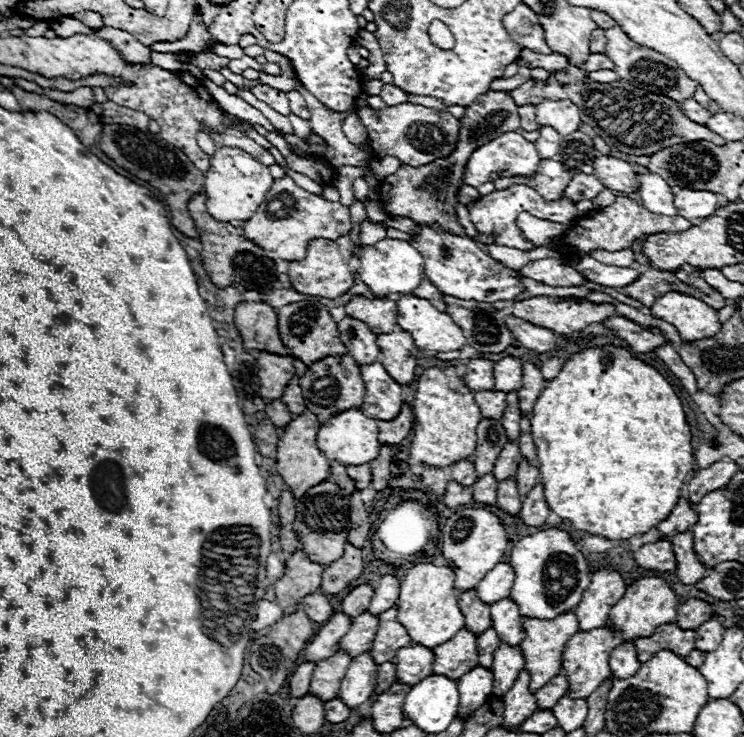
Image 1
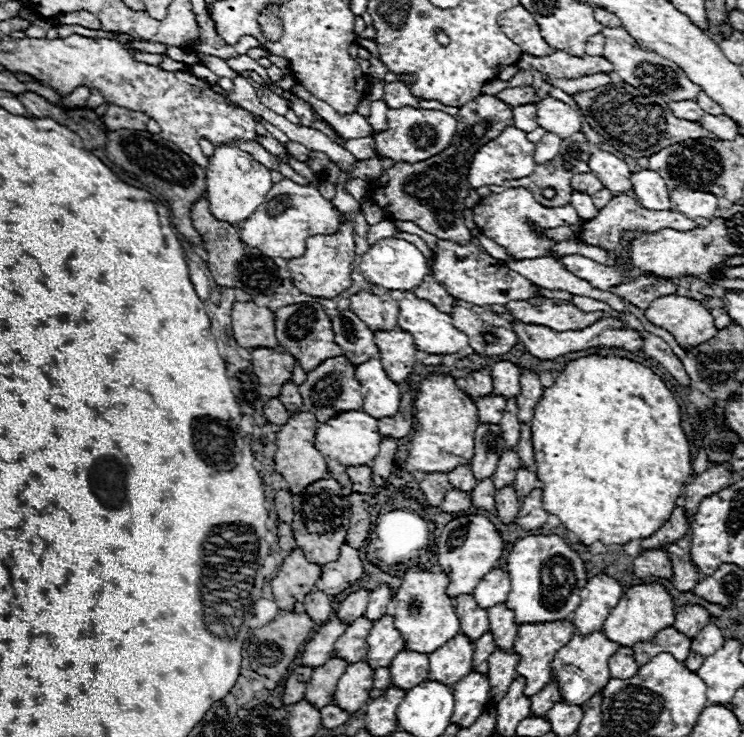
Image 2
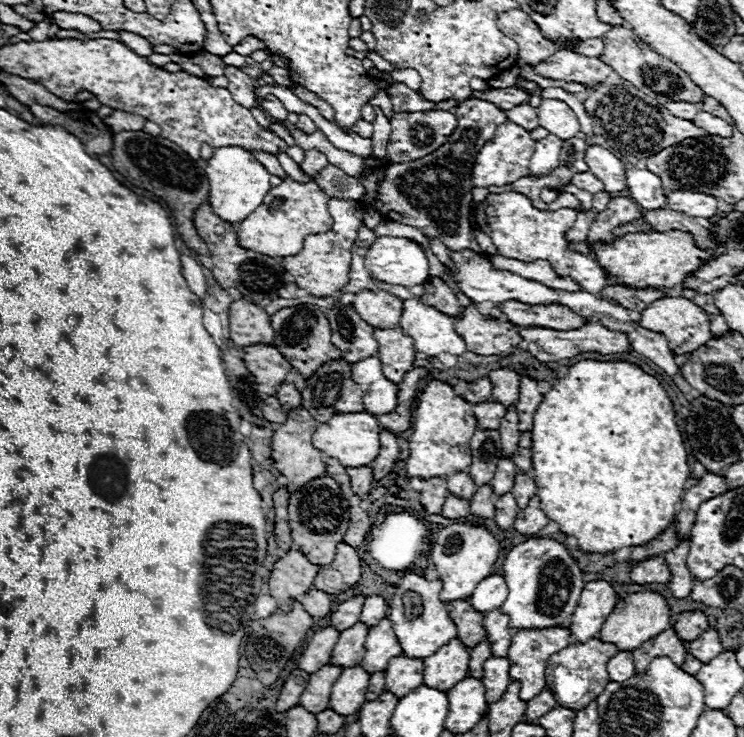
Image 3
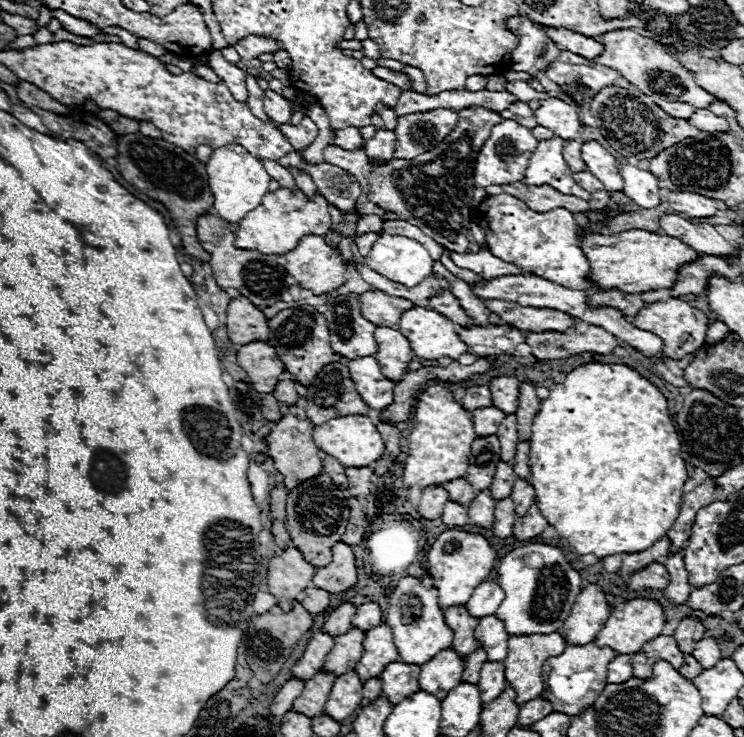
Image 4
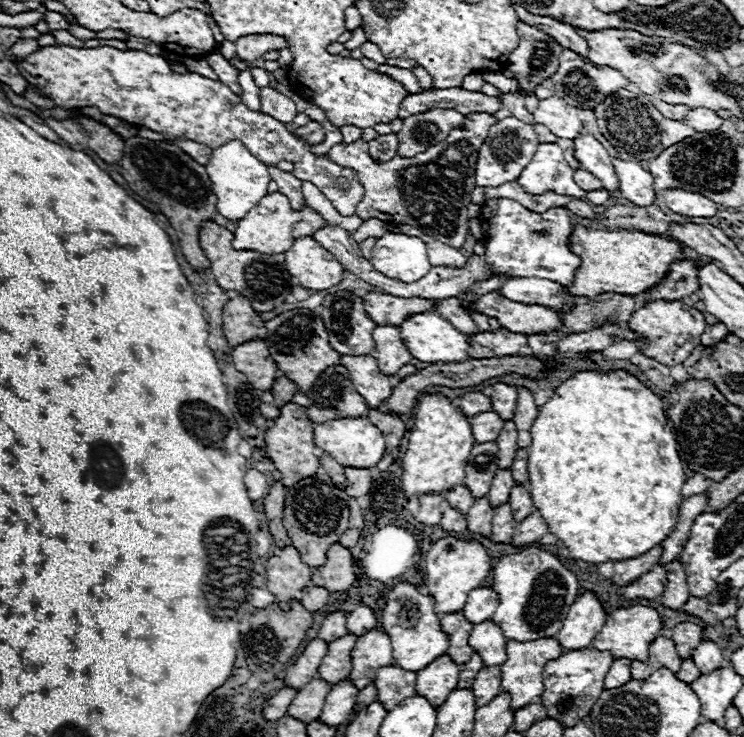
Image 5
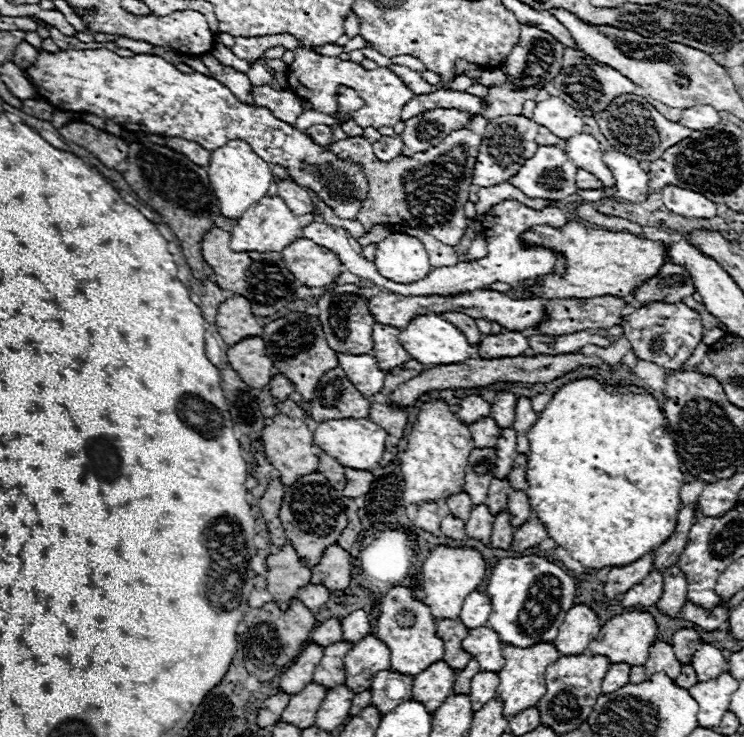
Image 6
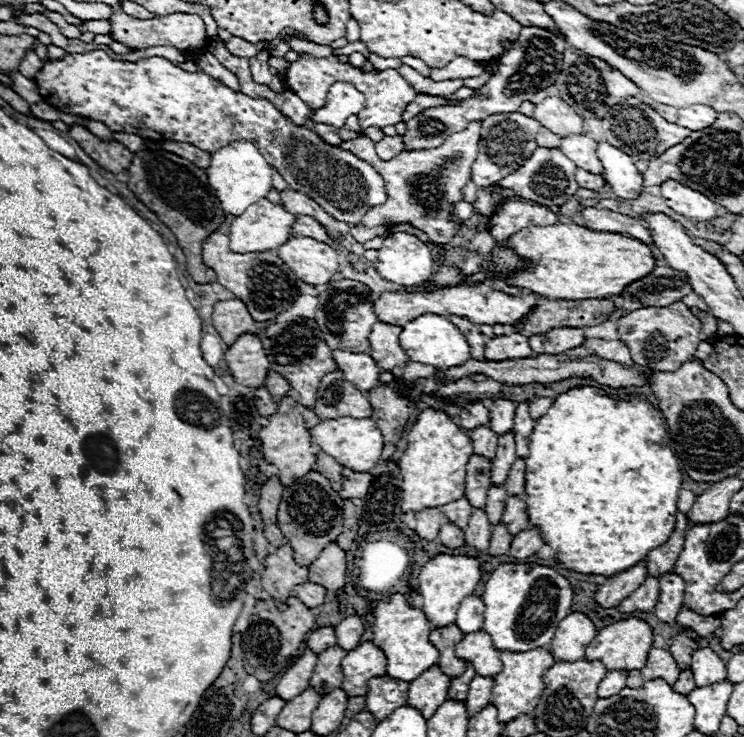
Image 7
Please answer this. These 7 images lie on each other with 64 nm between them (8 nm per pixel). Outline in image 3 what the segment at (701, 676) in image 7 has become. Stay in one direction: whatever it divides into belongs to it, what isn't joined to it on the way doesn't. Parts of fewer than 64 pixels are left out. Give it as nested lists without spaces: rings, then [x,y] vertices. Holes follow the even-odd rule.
[[[708,628],[706,632],[702,632],[702,636],[698,636],[696,640],[688,644],[688,652],[694,654],[702,662],[710,662],[714,656],[722,652],[722,642],[720,642],[718,632]]]

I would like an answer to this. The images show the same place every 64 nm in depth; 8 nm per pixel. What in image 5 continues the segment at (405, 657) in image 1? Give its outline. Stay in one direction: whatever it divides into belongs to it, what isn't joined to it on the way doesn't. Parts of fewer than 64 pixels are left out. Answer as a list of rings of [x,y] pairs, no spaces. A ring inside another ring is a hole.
[[[386,666],[378,670],[374,684],[378,688],[378,700],[386,706],[386,710],[392,710],[406,696],[416,694],[416,672],[404,672],[404,668]]]

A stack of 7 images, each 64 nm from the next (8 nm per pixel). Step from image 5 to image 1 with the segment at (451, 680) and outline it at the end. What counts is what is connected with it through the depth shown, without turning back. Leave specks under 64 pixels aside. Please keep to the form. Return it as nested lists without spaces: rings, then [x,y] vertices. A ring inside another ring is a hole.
[[[466,626],[458,636],[434,648],[434,674],[460,678],[478,664],[478,636]]]

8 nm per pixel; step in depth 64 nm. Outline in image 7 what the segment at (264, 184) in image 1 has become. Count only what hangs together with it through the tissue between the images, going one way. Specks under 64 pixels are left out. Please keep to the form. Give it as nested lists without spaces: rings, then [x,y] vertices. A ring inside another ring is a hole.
[[[236,140],[212,152],[212,160],[210,166],[206,168],[206,174],[210,186],[214,188],[222,204],[222,210],[232,216],[242,214],[250,204],[256,204],[258,200],[266,198],[268,190],[272,188],[272,166],[264,160],[258,148],[248,140]]]

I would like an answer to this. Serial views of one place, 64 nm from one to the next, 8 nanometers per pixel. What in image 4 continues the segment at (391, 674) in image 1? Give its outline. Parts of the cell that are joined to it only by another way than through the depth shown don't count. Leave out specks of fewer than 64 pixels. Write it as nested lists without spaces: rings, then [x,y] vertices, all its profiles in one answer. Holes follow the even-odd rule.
[[[376,676],[376,678],[370,678],[370,680],[364,684],[364,690],[362,690],[364,704],[376,700],[380,694],[382,694],[382,682],[380,682],[380,678],[378,678],[378,676]]]

